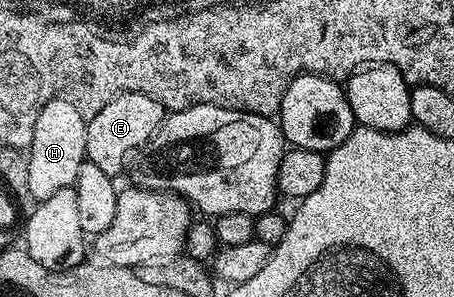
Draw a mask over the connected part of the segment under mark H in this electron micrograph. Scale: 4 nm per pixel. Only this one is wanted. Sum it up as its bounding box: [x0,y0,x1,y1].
[28,96,88,202]

